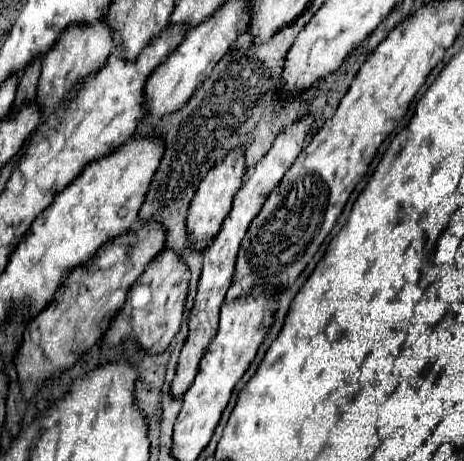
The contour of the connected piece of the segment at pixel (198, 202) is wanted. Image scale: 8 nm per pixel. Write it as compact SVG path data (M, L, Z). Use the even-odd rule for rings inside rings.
M231 149L227 153L227 157L223 159L221 165L215 165L207 177L201 181L191 205L189 205L189 211L187 211L187 239L189 243L193 245L193 249L201 251L205 249L213 237L219 233L221 229L221 223L223 219L227 217L229 209L231 209L231 201L233 201L233 195L237 193L237 189L241 187L243 183L243 177L245 177L245 159L243 159L243 149Z

